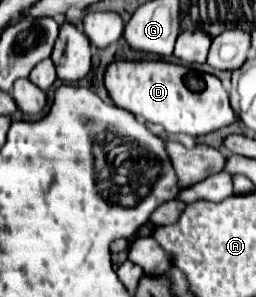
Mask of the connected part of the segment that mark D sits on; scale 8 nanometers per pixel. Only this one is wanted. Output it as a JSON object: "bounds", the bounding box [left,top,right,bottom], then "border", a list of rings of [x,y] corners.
{"bounds":[105,61,237,135],"border":[[[115,61],[107,67],[105,71],[105,87],[115,101],[117,107],[133,113],[137,119],[147,121],[147,123],[157,123],[165,129],[169,135],[185,133],[185,135],[207,135],[217,129],[223,129],[227,125],[233,125],[237,121],[237,115],[233,113],[229,105],[229,95],[221,81],[215,75],[199,75],[199,91],[191,91],[185,85],[185,77],[189,75],[189,69],[183,65],[173,65],[173,63],[163,63],[163,61]]]}

